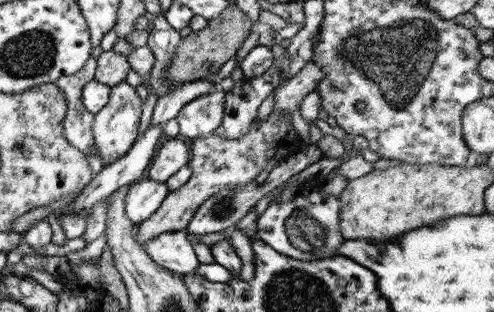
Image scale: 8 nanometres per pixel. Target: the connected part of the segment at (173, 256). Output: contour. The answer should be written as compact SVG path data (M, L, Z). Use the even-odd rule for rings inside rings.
M185 230L161 233L147 241L144 249L158 265L181 275L193 273L201 264Z

